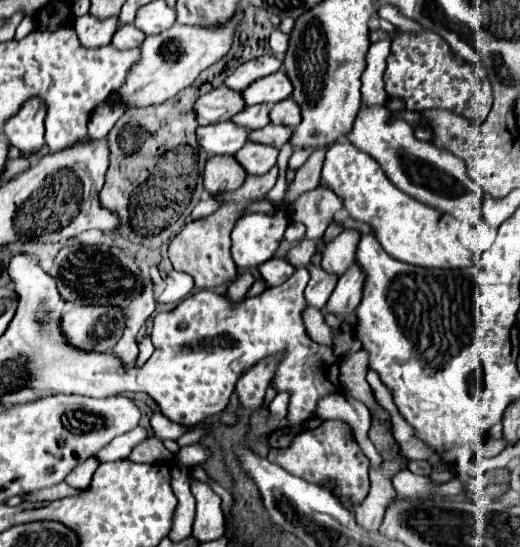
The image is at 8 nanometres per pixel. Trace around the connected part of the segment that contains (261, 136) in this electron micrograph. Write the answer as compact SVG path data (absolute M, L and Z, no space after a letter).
M269 123L267 127L255 129L249 133L249 139L255 143L263 143L263 145L273 145L275 149L281 149L293 135L293 129L287 125L273 125Z

